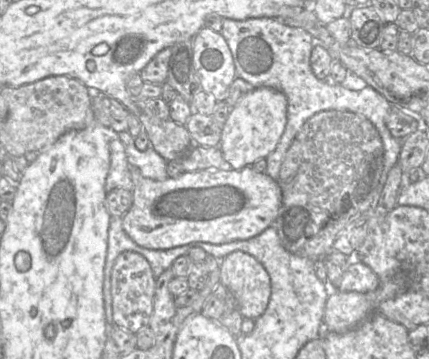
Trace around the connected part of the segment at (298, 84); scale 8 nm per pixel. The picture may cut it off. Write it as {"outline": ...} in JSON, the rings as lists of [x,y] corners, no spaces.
{"outline":[[[223,18],[220,34],[232,53],[236,76],[249,82],[254,88],[269,87],[283,93],[287,98],[287,122],[285,130],[274,151],[266,158],[265,173],[278,181],[281,164],[287,150],[304,123],[323,111],[349,112],[369,120],[379,132],[384,147],[384,166],[375,190],[374,206],[386,184],[389,171],[398,163],[402,140],[395,138],[387,127],[391,104],[372,87],[361,91],[347,90],[341,85],[328,85],[317,79],[310,66],[314,38],[305,30],[290,27],[274,18],[251,18],[243,21]]]}

